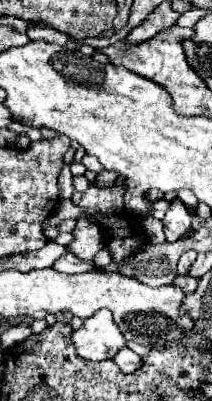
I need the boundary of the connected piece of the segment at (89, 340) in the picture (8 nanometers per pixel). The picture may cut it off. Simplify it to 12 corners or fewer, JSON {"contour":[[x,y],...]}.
{"contour":[[109,311],[91,315],[71,335],[87,361],[113,359],[125,337]]}

